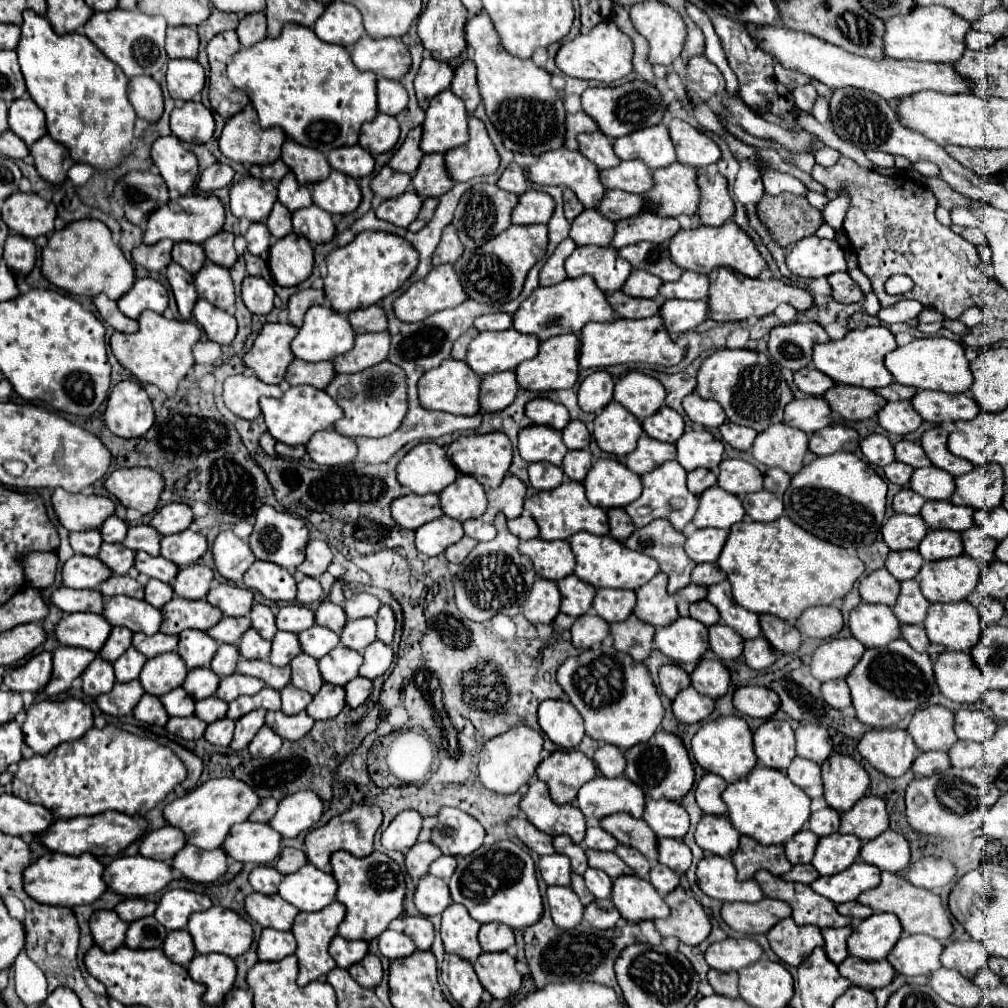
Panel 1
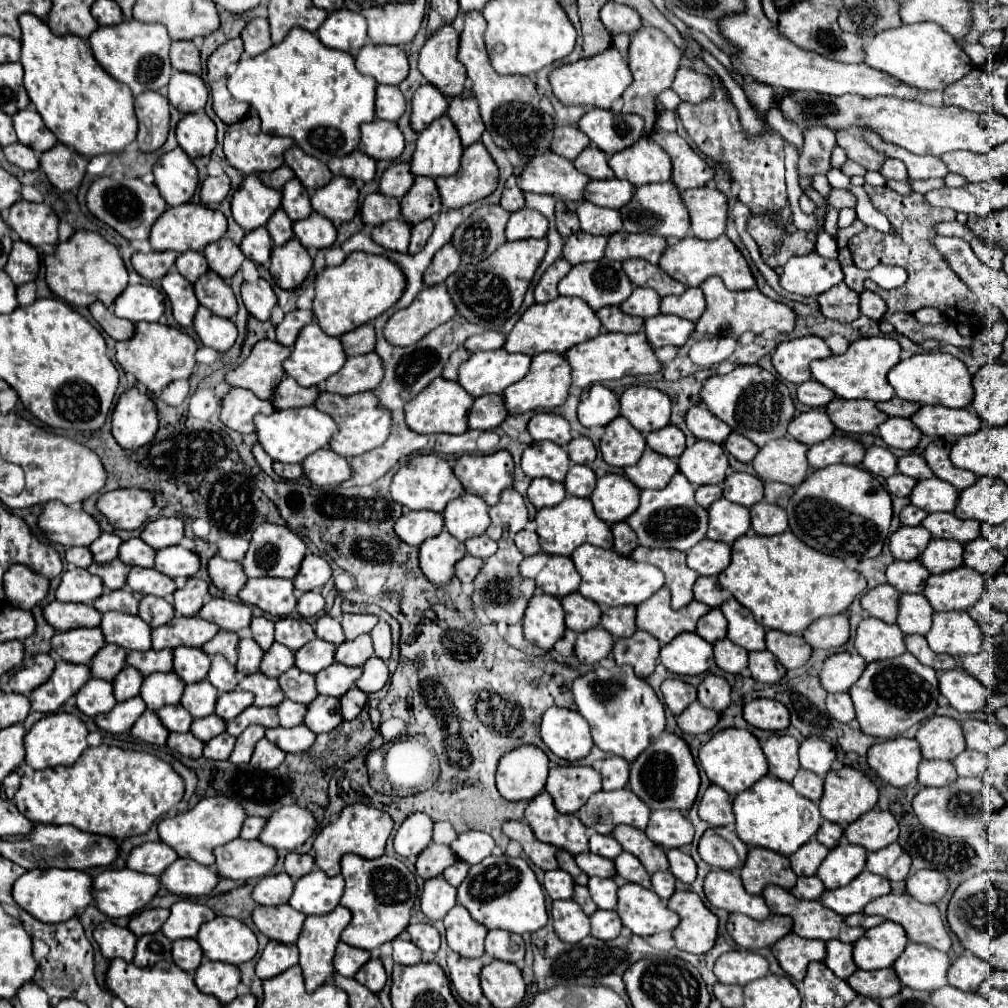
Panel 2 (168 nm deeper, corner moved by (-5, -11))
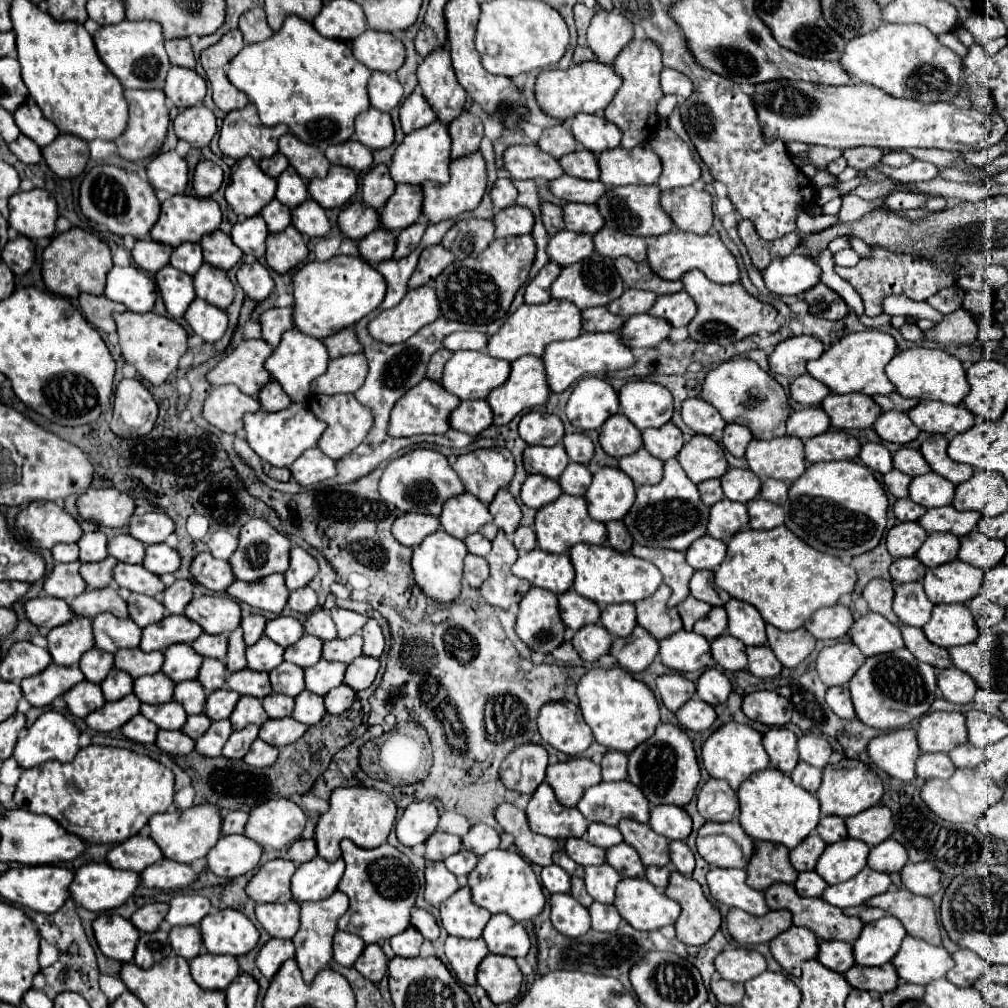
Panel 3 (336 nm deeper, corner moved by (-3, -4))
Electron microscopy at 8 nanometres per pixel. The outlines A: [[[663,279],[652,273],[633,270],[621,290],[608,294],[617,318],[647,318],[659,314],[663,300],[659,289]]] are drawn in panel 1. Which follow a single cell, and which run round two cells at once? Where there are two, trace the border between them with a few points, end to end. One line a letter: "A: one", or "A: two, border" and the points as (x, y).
A: two, border (621, 291), (631, 296), (659, 297)

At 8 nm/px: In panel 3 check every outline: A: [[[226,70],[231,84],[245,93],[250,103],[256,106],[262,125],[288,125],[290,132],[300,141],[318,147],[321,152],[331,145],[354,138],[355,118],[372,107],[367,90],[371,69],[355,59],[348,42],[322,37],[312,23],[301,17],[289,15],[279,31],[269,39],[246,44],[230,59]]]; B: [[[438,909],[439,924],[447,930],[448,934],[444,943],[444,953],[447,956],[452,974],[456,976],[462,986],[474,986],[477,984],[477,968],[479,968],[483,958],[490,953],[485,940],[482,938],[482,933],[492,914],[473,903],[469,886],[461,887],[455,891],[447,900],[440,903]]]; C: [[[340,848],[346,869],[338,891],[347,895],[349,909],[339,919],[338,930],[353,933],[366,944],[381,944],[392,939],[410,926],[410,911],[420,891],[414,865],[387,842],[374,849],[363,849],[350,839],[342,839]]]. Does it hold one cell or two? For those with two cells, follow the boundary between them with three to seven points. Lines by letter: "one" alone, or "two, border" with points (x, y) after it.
A: one
B: two, border (448, 936), (465, 938), (481, 938)
C: one

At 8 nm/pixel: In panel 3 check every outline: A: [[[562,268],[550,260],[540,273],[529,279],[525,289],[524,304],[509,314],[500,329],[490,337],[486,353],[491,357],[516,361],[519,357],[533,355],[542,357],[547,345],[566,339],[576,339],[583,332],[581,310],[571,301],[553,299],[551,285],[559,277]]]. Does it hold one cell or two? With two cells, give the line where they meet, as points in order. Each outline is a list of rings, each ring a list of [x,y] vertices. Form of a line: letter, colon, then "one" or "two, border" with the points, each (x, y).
A: two, border (551, 297), (544, 303), (524, 303)

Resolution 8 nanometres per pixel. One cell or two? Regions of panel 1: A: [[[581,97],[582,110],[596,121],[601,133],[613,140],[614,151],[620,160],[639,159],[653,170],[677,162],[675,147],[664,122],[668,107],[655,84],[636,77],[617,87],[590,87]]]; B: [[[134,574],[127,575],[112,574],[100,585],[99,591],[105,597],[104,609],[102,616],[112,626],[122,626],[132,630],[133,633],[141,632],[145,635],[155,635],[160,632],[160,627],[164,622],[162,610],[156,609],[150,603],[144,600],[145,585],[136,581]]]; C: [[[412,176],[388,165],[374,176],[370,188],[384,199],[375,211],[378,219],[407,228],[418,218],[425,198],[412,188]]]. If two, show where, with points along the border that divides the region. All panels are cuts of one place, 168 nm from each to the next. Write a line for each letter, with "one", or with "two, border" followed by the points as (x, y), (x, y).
A: two, border (663, 122), (660, 121), (657, 124), (633, 130), (613, 140)
B: two, border (105, 598), (115, 594), (125, 594), (143, 600)
C: two, border (411, 188), (407, 188), (397, 196), (384, 200)

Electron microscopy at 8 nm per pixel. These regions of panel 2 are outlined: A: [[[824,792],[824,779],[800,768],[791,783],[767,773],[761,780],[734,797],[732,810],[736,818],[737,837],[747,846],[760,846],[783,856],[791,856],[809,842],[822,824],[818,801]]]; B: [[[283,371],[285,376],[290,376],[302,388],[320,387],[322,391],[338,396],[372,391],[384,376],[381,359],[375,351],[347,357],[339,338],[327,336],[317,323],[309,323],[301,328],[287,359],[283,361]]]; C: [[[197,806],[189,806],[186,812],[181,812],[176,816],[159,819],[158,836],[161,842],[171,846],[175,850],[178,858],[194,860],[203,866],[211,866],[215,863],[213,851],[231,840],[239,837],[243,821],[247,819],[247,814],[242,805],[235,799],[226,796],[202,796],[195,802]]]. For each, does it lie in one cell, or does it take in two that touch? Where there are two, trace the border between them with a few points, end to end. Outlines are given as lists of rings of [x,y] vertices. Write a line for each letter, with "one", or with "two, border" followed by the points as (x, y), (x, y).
A: two, border (791, 783), (801, 795), (817, 803)
B: two, border (348, 357), (342, 366), (330, 375), (320, 387)
C: one

